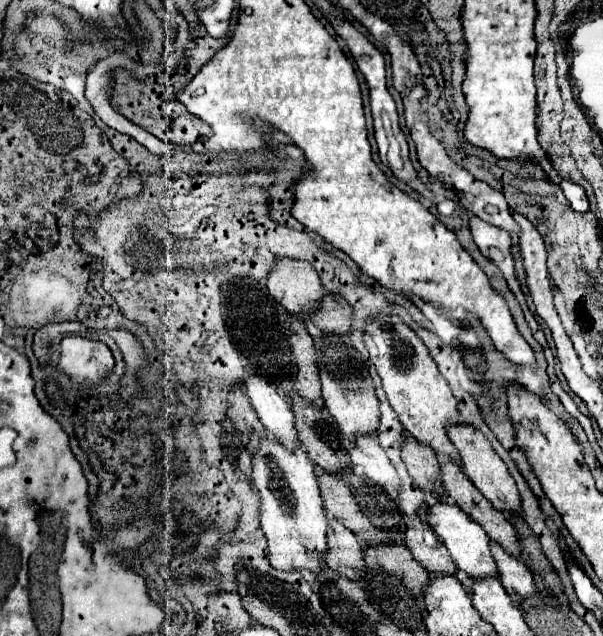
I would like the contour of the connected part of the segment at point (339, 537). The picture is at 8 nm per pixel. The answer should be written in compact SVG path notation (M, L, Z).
M328 517L328 555L326 565L348 579L360 579L364 573L364 555L358 537L338 519Z

